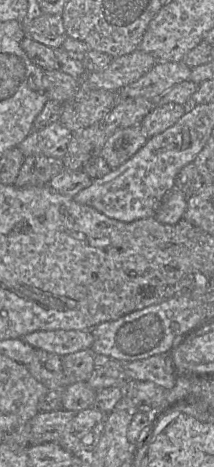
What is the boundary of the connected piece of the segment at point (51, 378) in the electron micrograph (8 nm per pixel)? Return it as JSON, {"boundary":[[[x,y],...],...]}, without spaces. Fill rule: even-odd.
{"boundary":[[[36,350],[31,362],[25,366],[31,375],[48,390],[62,390],[66,387],[60,356],[43,350]]]}

